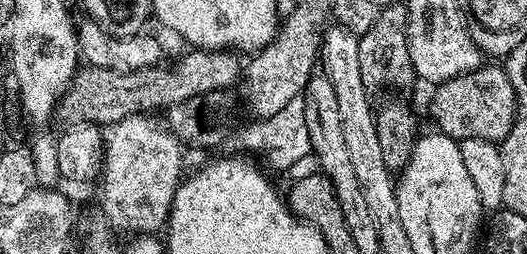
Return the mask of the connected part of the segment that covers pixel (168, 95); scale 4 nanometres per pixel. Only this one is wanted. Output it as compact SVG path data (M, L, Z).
M187 50L187 53L176 62L172 68L163 68L164 66L156 66L154 68L144 68L142 72L118 72L117 70L101 70L100 68L92 68L90 66L83 66L78 69L70 82L69 90L64 93L62 99L58 103L57 116L58 119L64 120L64 125L70 126L72 124L93 124L96 126L112 126L118 123L119 120L125 118L127 115L133 115L135 113L154 113L154 108L159 110L166 110L169 106L177 106L177 102L185 102L189 98L197 98L201 94L206 92L225 92L235 87L241 80L241 60L240 57L231 50Z

